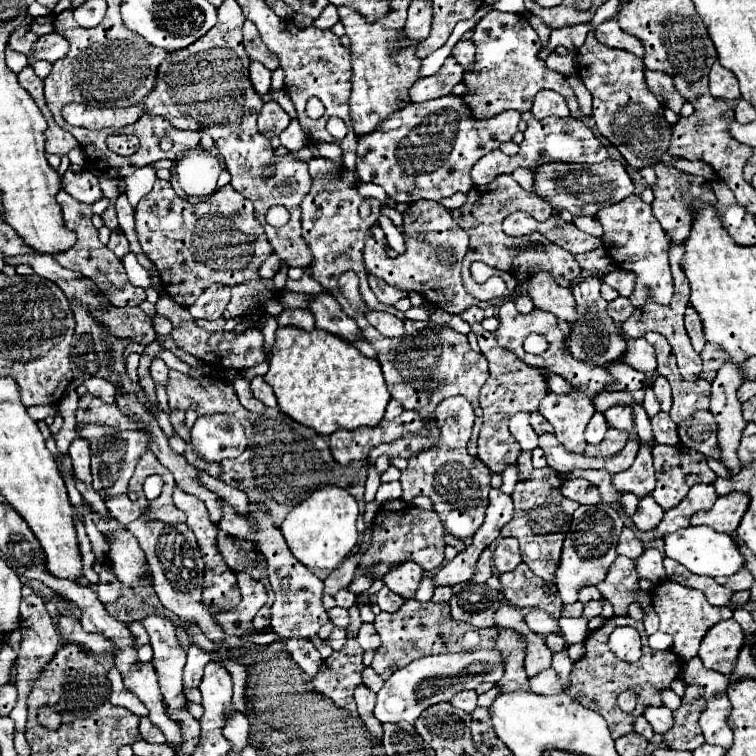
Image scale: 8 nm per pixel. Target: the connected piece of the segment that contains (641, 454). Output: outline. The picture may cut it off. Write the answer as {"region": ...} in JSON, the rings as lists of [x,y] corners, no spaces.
{"region":[[[641,442],[637,458],[631,468],[613,476],[613,486],[619,492],[635,492],[639,498],[647,496],[655,488],[655,470],[653,470],[653,446]]]}

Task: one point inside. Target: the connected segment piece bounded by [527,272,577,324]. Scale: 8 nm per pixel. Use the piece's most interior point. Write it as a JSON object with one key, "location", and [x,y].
{"location":[544,292]}

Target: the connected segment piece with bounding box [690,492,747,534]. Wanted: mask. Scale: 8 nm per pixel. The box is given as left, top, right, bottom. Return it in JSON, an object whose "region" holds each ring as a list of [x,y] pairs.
{"region":[[[731,492],[727,496],[717,498],[717,502],[713,504],[711,510],[705,512],[695,512],[695,516],[691,516],[691,526],[711,526],[717,532],[725,532],[725,534],[735,534],[737,524],[741,522],[741,516],[745,514],[745,496],[741,496],[741,492]]]}

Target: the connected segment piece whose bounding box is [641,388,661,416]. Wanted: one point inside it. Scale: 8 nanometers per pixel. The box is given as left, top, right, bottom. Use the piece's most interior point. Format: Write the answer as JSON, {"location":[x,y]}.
{"location":[650,404]}

